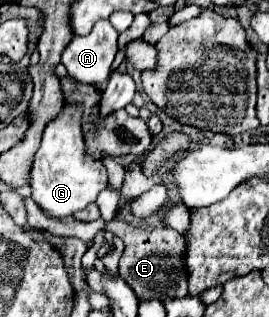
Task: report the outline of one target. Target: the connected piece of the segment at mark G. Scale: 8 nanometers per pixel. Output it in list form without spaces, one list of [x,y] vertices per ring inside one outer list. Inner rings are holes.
[[[65,104],[63,112],[47,124],[41,146],[35,154],[29,186],[33,188],[35,202],[53,218],[67,218],[73,212],[83,210],[87,204],[95,202],[99,192],[107,186],[103,162],[95,160],[85,150],[81,104]]]

